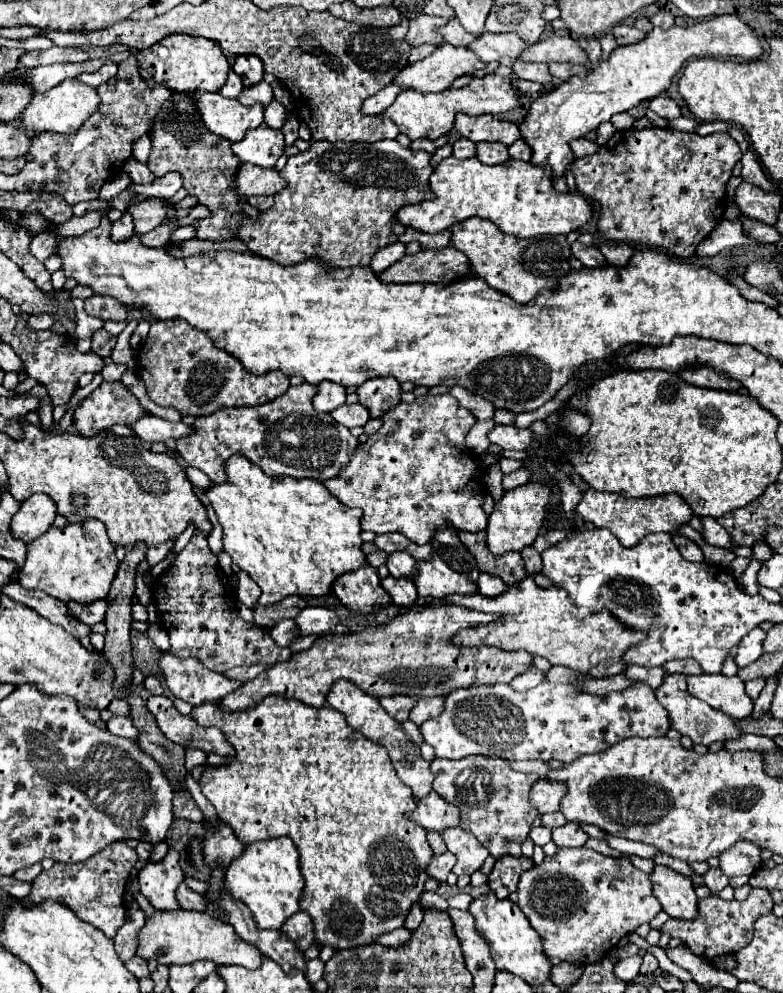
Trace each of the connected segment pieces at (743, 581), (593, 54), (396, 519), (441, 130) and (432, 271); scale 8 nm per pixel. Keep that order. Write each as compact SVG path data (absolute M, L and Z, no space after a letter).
M758 560L750 562L750 566L746 568L746 572L738 578L738 584L740 584L742 592L746 592L746 594L750 594L750 596L758 596L758 582L756 582L756 574L758 574L760 566L762 566L762 562L758 562Z
M578 38L578 42L580 42L580 46L584 48L584 52L588 54L590 62L596 66L596 64L600 62L600 54L602 54L598 38Z
M418 396L412 404L400 402L388 414L382 416L382 426L376 434L368 436L364 444L358 444L350 456L350 462L340 470L336 478L324 482L324 486L346 506L362 508L362 530L376 534L400 532L414 544L426 544L442 526L454 526L454 530L480 532L486 530L488 516L482 510L484 496L488 494L484 482L484 468L478 456L468 450L466 434L476 424L476 418L450 396Z
M500 66L492 74L484 78L472 78L472 82L458 90L444 90L436 94L422 94L418 90L404 90L400 96L396 96L394 104L384 112L384 116L392 118L402 134L406 134L410 140L428 138L436 140L444 134L448 134L454 126L456 114L468 114L468 116L482 116L482 114L502 114L512 108L520 106L518 90L512 84L514 72L512 68Z
M454 246L440 250L420 250L414 256L404 256L388 270L380 272L382 282L410 284L410 282L436 282L450 284L470 276L470 266L464 254Z

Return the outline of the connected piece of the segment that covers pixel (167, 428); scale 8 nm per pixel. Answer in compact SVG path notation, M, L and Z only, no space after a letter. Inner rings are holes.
M144 414L130 428L140 440L148 440L148 442L164 442L168 438L178 440L178 438L186 438L188 434L192 434L192 428L186 426L184 422L174 424L152 414Z

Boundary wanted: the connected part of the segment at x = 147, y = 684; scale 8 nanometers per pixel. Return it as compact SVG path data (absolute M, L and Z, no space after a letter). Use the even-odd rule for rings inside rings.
M160 674L148 676L148 678L144 680L144 688L146 688L148 692L152 692L152 694L162 694L164 688L162 688L162 678L160 678Z

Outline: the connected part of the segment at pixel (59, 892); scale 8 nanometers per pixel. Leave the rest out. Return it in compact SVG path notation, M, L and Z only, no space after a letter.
M112 842L102 852L92 858L76 864L54 862L50 870L42 870L40 876L32 882L32 892L24 898L24 902L40 904L44 900L54 900L68 906L80 920L100 928L108 938L114 938L118 928L126 922L126 884L130 878L130 870L138 862L138 854L126 846L126 842Z

